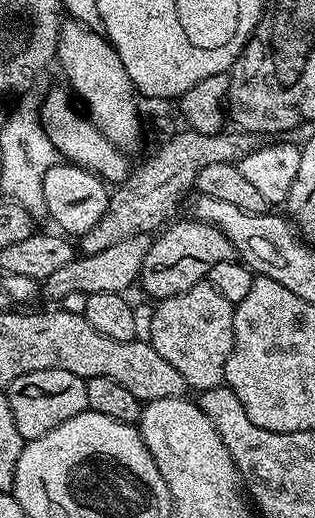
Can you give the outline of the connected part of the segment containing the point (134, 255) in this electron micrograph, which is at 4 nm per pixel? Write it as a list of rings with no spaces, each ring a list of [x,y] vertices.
[[[139,233],[106,247],[106,251],[98,251],[94,255],[73,256],[70,263],[58,267],[58,271],[54,271],[54,275],[50,275],[47,281],[43,282],[43,296],[45,293],[52,303],[59,303],[62,299],[66,299],[66,295],[77,291],[86,294],[98,291],[127,294],[128,288],[132,284],[135,286],[140,280],[140,268],[150,251],[152,242],[153,238],[149,234]]]

